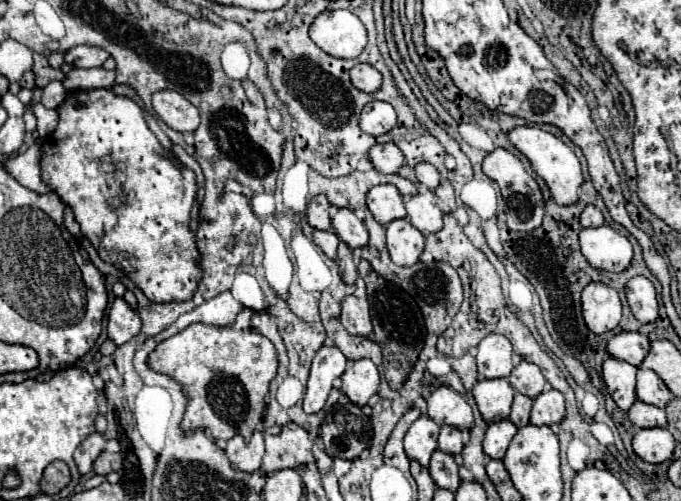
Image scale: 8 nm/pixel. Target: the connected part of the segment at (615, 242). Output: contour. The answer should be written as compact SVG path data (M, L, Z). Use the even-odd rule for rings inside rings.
M608 225L582 229L578 241L582 255L594 269L620 273L632 261L630 241Z

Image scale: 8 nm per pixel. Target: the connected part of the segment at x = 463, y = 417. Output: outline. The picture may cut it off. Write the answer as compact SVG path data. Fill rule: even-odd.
M438 387L436 391L432 391L426 403L426 415L440 427L454 425L456 429L470 429L474 423L470 405L450 387Z

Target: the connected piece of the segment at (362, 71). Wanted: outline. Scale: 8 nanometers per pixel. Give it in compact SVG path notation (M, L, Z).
M360 63L350 69L350 81L356 89L364 93L374 93L382 85L382 75L368 63Z

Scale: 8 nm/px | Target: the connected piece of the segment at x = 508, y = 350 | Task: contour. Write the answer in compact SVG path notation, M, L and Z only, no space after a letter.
M488 335L478 345L480 379L506 379L512 371L512 345L504 335Z

